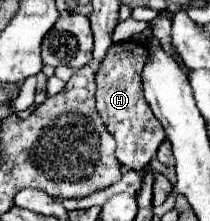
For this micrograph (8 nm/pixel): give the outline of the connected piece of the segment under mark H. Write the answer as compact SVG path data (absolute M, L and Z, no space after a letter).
M126 40L126 42L118 42L114 46L110 46L110 54L106 56L106 70L102 70L102 74L96 74L96 110L106 126L106 130L114 136L116 140L116 158L118 162L128 168L128 170L144 170L148 166L148 162L152 160L152 156L156 154L160 142L166 138L162 124L156 120L156 116L152 114L150 104L144 100L144 88L142 88L142 70L146 64L146 48L142 42L138 40Z

